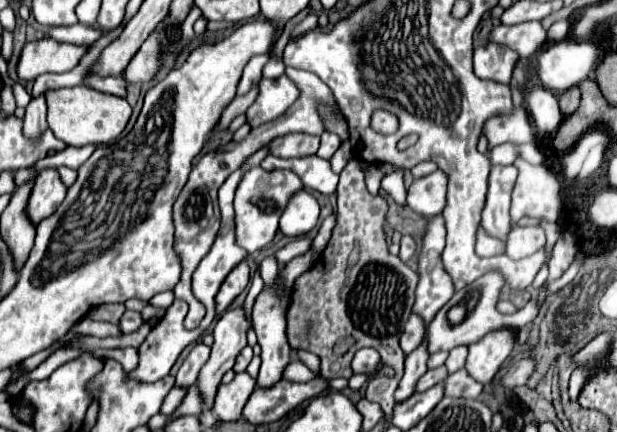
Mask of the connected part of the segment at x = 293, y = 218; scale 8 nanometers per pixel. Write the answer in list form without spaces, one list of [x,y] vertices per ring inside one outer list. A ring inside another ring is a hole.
[[[300,190],[292,200],[290,206],[284,210],[280,218],[280,230],[284,236],[304,236],[317,224],[320,206],[308,192]]]

